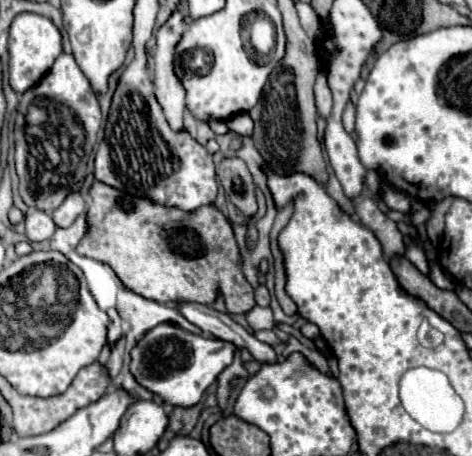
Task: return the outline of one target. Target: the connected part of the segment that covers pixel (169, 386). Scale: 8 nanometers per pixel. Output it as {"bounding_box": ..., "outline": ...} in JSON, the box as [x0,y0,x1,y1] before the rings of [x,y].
{"bounding_box":[131,324,235,406],"outline":[[[161,324],[147,332],[147,336],[131,352],[131,372],[141,386],[155,392],[163,402],[173,406],[195,406],[209,384],[233,362],[235,344],[227,340],[203,340],[175,324]]]}

